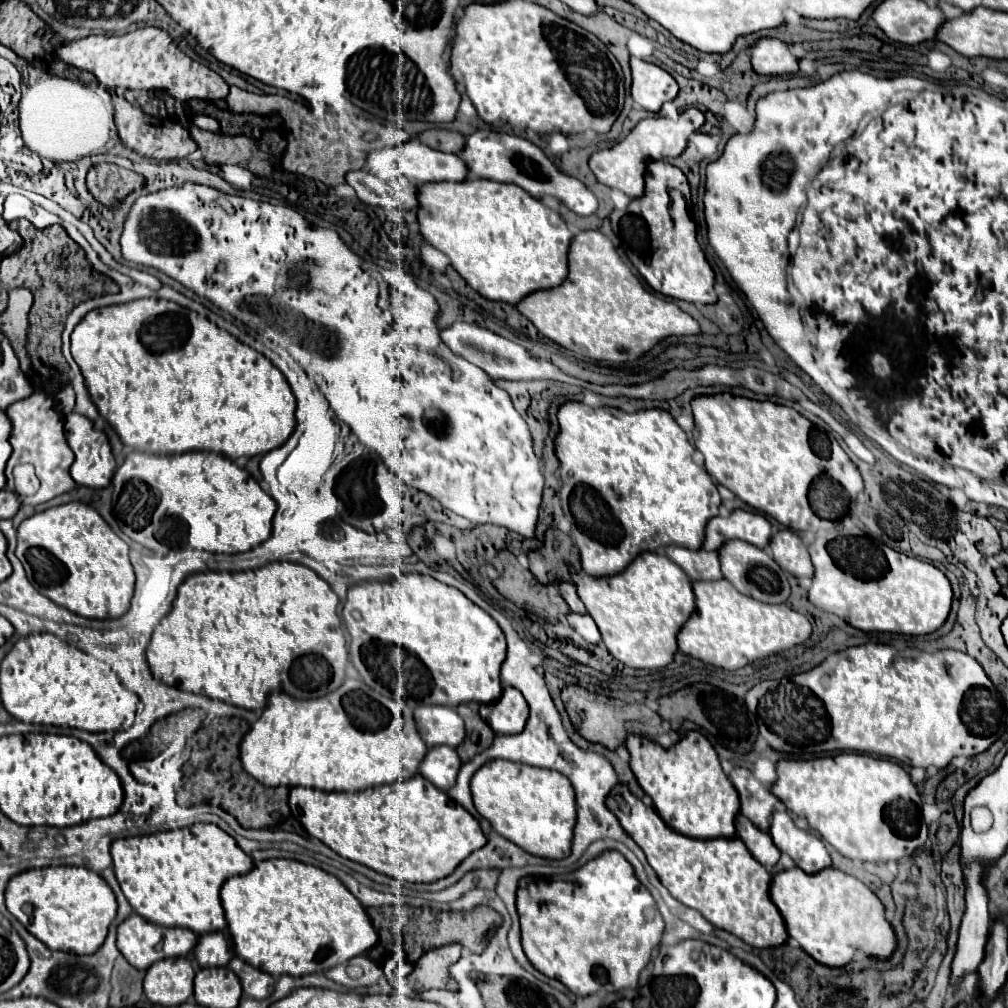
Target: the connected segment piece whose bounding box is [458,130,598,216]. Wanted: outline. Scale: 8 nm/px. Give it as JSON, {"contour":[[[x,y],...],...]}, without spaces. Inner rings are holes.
{"contour":[[[478,130],[466,138],[466,150],[462,150],[462,154],[458,154],[458,156],[464,160],[464,164],[468,168],[468,176],[472,176],[472,178],[512,182],[512,184],[524,188],[526,192],[530,192],[532,196],[550,194],[580,216],[594,214],[598,208],[596,196],[580,180],[562,174],[538,146],[534,146],[532,142],[528,142],[524,138]]]}

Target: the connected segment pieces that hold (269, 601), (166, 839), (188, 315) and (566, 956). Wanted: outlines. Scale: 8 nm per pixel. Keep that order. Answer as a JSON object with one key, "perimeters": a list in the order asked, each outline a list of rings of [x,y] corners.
{"perimeters":[[[[272,562],[246,572],[194,572],[178,586],[170,614],[162,618],[152,634],[146,650],[148,666],[154,678],[170,686],[246,710],[262,710],[268,694],[274,690],[282,690],[294,698],[320,698],[342,684],[348,662],[336,608],[338,596],[332,588],[302,564]]],[[[202,822],[170,832],[118,838],[110,846],[110,854],[120,888],[136,914],[154,924],[188,928],[196,934],[226,928],[220,886],[230,876],[252,868],[250,856],[234,844],[232,836]]],[[[146,298],[146,300],[132,300],[126,304],[114,304],[114,306],[104,306],[88,312],[82,322],[74,328],[72,332],[72,356],[76,364],[80,366],[84,374],[86,388],[92,396],[92,402],[98,406],[98,412],[112,424],[112,428],[118,432],[122,444],[130,450],[138,452],[148,452],[148,454],[182,454],[190,450],[212,450],[228,456],[230,460],[236,460],[240,456],[256,456],[270,452],[278,446],[282,446],[296,422],[294,422],[294,410],[296,410],[296,400],[294,394],[284,378],[284,374],[260,352],[250,348],[248,344],[236,340],[232,334],[226,330],[218,328],[214,322],[210,322],[206,316],[200,316],[198,312],[184,308],[176,302],[162,300],[162,298]]],[[[606,850],[588,860],[578,870],[570,872],[570,882],[582,886],[576,892],[568,890],[564,882],[552,878],[522,878],[516,892],[516,908],[520,916],[522,948],[528,960],[542,974],[560,980],[576,996],[588,996],[598,990],[618,992],[638,986],[642,968],[648,964],[654,946],[658,946],[664,932],[662,916],[650,892],[638,882],[630,862],[616,850]]]]}

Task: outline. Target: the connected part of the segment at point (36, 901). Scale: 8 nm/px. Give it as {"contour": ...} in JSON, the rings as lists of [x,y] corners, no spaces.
{"contour":[[[48,866],[32,868],[10,878],[6,886],[6,908],[50,950],[92,954],[102,946],[118,904],[112,888],[100,874],[76,866]]]}

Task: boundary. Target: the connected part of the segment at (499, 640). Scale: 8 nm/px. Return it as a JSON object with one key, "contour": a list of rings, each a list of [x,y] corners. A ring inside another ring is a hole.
{"contour":[[[402,574],[398,578],[392,578],[388,582],[360,582],[354,584],[352,588],[348,588],[348,598],[346,604],[342,608],[342,616],[346,622],[346,630],[350,634],[350,660],[354,664],[354,668],[360,672],[362,680],[372,688],[378,690],[380,694],[384,694],[384,688],[388,694],[392,694],[396,700],[404,700],[408,706],[414,704],[444,704],[444,706],[458,706],[462,702],[478,702],[478,704],[490,704],[494,700],[500,698],[502,694],[502,686],[500,686],[500,664],[506,658],[506,640],[504,634],[500,630],[500,626],[492,620],[490,614],[486,614],[480,606],[476,606],[474,602],[470,602],[460,590],[454,590],[426,574]]]}

